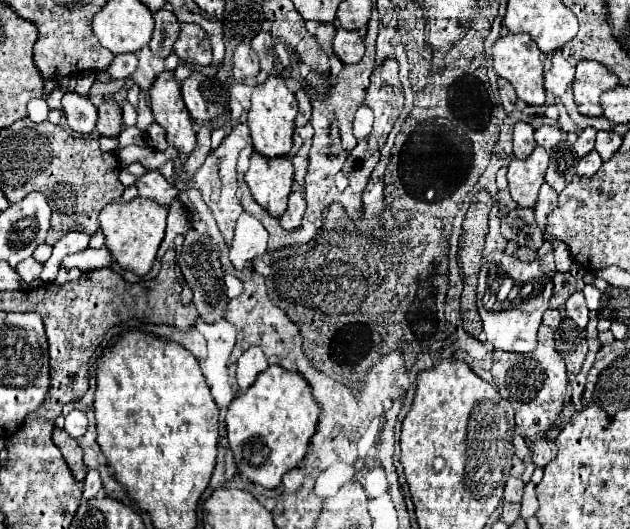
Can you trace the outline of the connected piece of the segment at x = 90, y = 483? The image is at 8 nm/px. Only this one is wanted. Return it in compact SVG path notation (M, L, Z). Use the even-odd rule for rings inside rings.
M90 470L86 480L84 480L84 498L90 500L94 496L100 494L100 488L102 488L102 480L100 480L100 474L96 470Z

